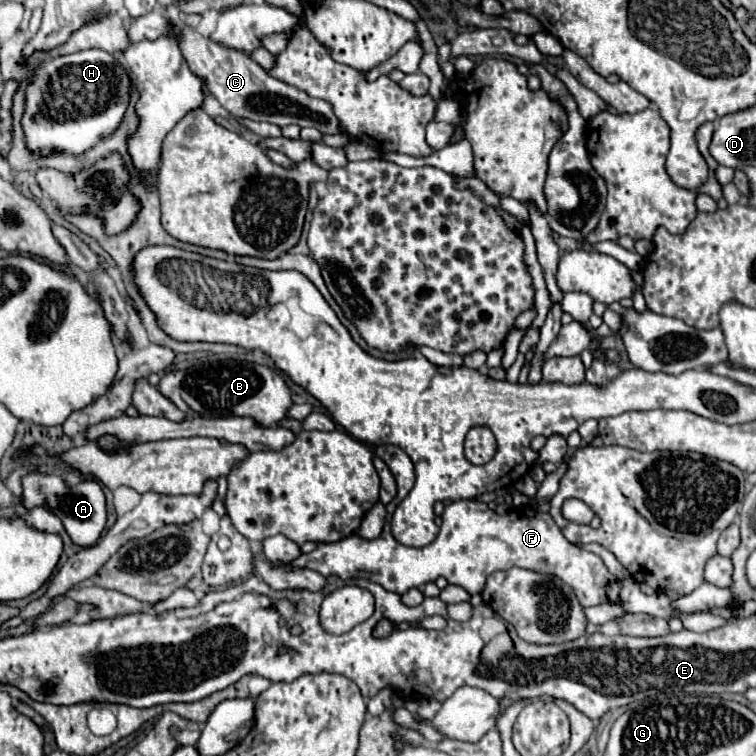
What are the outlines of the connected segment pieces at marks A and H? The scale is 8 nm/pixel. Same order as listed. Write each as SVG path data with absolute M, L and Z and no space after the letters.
M27 473L23 477L23 505L27 509L39 505L47 501L47 505L59 515L59 519L63 521L65 531L69 533L69 537L73 539L75 545L79 547L91 547L97 543L97 539L101 537L101 531L105 527L107 521L107 513L105 513L105 495L101 491L101 485L93 479L85 479L81 481L77 487L65 487L63 479L57 475L41 475L41 473Z
M87 49L59 59L51 59L35 71L33 83L27 87L27 107L23 115L23 129L27 147L39 155L49 155L51 151L61 153L83 153L91 149L103 137L109 137L121 123L129 101L129 71L123 57L113 57L101 49Z

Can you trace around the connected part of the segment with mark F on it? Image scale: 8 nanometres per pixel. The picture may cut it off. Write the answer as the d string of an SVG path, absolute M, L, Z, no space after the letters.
M379 445L375 449L375 455L385 461L385 465L389 467L389 471L397 481L397 495L387 505L387 519L385 519L383 533L373 541L361 539L357 535L349 535L335 543L321 543L315 551L301 555L291 565L313 569L323 577L337 575L341 579L353 579L353 577L371 579L373 583L379 583L387 591L395 591L399 595L403 595L413 587L423 587L425 583L435 581L437 577L445 577L451 585L459 585L467 593L481 593L485 577L491 575L493 571L509 569L509 567L525 567L539 573L551 573L563 579L569 587L573 587L583 607L621 601L619 595L621 581L613 573L609 573L601 557L591 551L579 549L577 545L571 545L559 531L553 517L533 507L517 507L505 515L499 515L481 501L473 501L473 499L453 501L443 511L441 531L433 543L421 549L401 545L399 541L393 539L389 531L389 521L397 503L413 487L413 479L415 479L413 463L407 457L407 453L395 445Z

